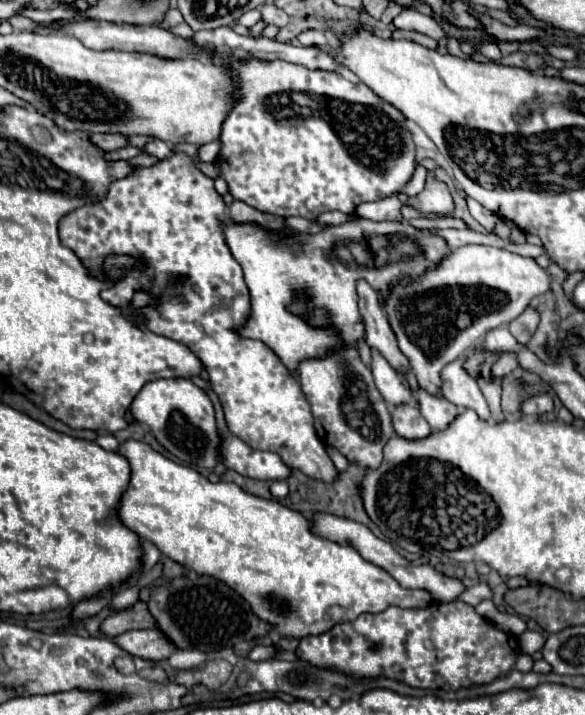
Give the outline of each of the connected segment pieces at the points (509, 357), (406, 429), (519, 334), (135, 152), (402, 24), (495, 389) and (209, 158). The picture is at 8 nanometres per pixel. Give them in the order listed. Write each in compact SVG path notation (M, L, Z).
M504 354L504 356L500 356L494 364L492 364L492 378L496 378L496 380L504 380L514 368L518 366L518 362L516 362L516 356L514 354Z
M412 404L392 406L390 414L392 414L392 426L394 426L396 434L402 436L402 438L420 440L420 438L426 438L432 432L428 422L420 416L418 408L412 406Z
M526 308L516 320L512 320L510 322L510 332L512 332L512 336L518 340L518 342L522 342L522 344L528 344L528 340L532 338L532 334L536 332L536 326L538 326L538 322L540 322L540 316L538 316L538 312L534 310L534 308Z
M126 146L126 148L120 148L120 150L104 152L104 158L106 158L106 160L128 160L128 158L134 158L134 156L140 156L140 154L142 154L140 148Z
M404 8L392 22L396 28L404 28L404 30L416 30L416 32L422 32L430 38L436 38L440 40L442 36L446 36L446 32L436 24L434 18L430 16L424 16L420 12L414 12L414 10L408 10Z
M482 377L477 379L477 383L484 394L496 422L504 421L505 417L501 410L501 383L488 383Z
M210 142L210 144L204 144L198 152L198 158L202 162L214 162L216 156L220 154L220 142Z

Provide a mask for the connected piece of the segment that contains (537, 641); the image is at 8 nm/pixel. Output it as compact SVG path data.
M526 630L518 636L518 644L520 644L520 650L524 654L534 654L538 650L542 650L544 646L544 638L538 634L538 632L532 632L532 630Z

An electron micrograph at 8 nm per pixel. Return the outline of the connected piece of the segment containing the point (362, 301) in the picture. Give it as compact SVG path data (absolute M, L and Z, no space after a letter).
M358 280L356 290L358 290L358 308L360 308L362 320L366 324L368 346L378 348L380 354L390 362L390 366L404 374L406 370L410 370L410 366L408 366L406 356L398 350L396 336L394 336L394 332L386 320L386 314L380 306L378 292L366 280Z

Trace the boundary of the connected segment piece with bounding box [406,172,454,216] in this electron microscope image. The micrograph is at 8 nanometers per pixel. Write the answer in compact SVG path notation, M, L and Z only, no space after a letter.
M428 172L426 176L426 188L418 196L408 198L406 204L422 214L434 214L434 216L452 216L454 212L454 200L448 186L436 180L432 172Z

